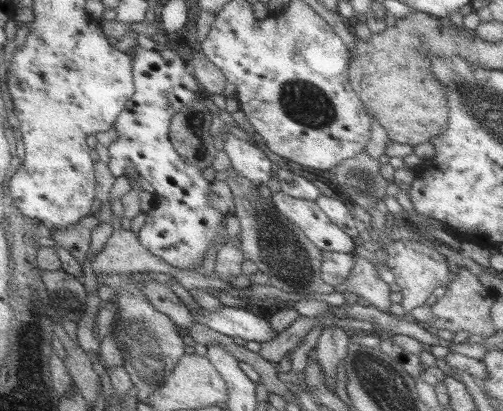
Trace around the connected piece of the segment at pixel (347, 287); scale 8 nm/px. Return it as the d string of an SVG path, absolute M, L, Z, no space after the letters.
M351 252L350 256L353 258L353 267L349 277L341 285L333 287L333 291L351 291L360 297L361 303L380 312L387 312L391 304L389 285L377 276L374 264L357 256L355 252Z

